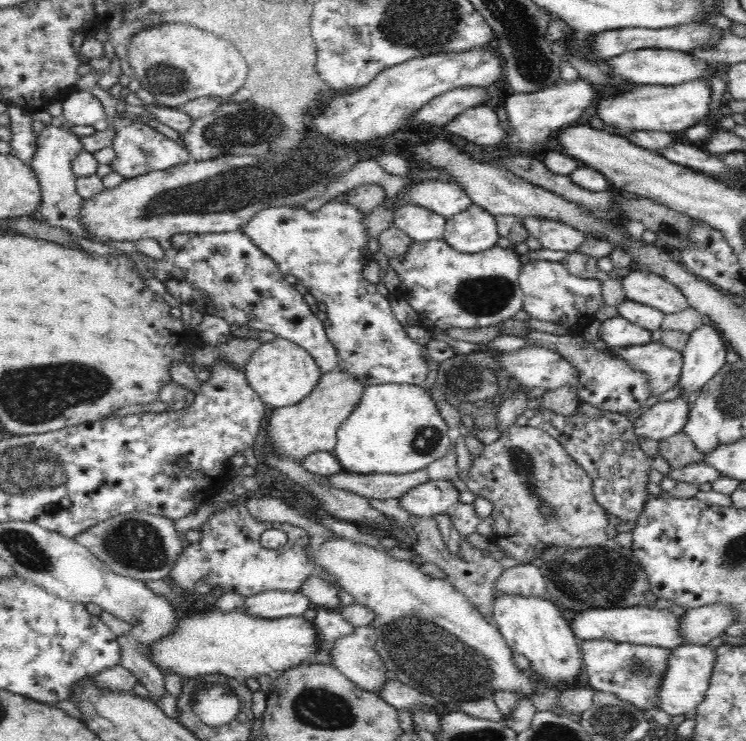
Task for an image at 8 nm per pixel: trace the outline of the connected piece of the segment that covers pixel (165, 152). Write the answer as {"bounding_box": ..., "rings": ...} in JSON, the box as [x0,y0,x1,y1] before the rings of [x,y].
{"bounding_box":[109,115,192,179],"rings":[[[117,115],[109,119],[109,122],[110,126],[116,130],[113,143],[116,157],[109,165],[114,172],[121,174],[125,179],[136,178],[147,172],[168,170],[168,168],[184,164],[192,158],[189,150],[183,144],[168,139],[166,135],[156,131],[150,125],[140,123],[139,120]]]}

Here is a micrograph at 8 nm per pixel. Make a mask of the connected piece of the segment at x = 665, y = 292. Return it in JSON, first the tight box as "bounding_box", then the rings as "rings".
{"bounding_box":[621,269,689,314],"rings":[[[632,269],[621,283],[628,300],[656,308],[665,314],[680,312],[689,307],[679,288],[652,272]]]}

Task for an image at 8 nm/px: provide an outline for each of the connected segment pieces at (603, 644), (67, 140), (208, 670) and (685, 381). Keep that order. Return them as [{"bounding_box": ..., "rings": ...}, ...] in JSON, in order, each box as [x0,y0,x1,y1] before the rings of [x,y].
[{"bounding_box":[579,639,671,710],"rings":[[[598,639],[579,641],[579,645],[584,661],[584,670],[588,676],[588,685],[592,689],[616,695],[616,697],[644,710],[657,708],[659,705],[657,696],[660,692],[660,684],[666,676],[665,670],[671,649]]]},{"bounding_box":[30,125,90,238],"rings":[[[47,125],[37,136],[37,149],[30,165],[40,181],[42,194],[37,217],[54,228],[67,229],[76,236],[90,238],[90,233],[80,217],[85,201],[77,193],[76,179],[78,176],[71,170],[72,160],[82,151],[84,151],[83,143],[76,134],[63,127],[56,128],[56,126]]]},{"bounding_box":[147,608,318,683],"rings":[[[216,608],[188,616],[183,609],[177,613],[174,632],[147,647],[152,661],[165,676],[172,670],[182,677],[182,682],[217,674],[245,683],[249,678],[277,676],[302,663],[316,663],[318,647],[314,622],[306,621],[302,615],[262,619],[240,610],[227,613]]]},{"bounding_box":[677,324,729,398],"rings":[[[712,324],[697,328],[689,334],[689,340],[683,353],[682,372],[677,382],[681,388],[679,398],[685,398],[689,392],[696,392],[726,364],[729,344],[722,341],[720,331]]]}]

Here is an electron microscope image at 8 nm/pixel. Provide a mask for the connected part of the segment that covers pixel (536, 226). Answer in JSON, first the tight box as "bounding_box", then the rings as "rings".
{"bounding_box":[522,217,587,253],"rings":[[[525,217],[522,220],[527,232],[540,241],[543,248],[550,250],[565,250],[568,253],[578,250],[587,235],[577,228],[560,221],[542,219],[540,217]]]}

